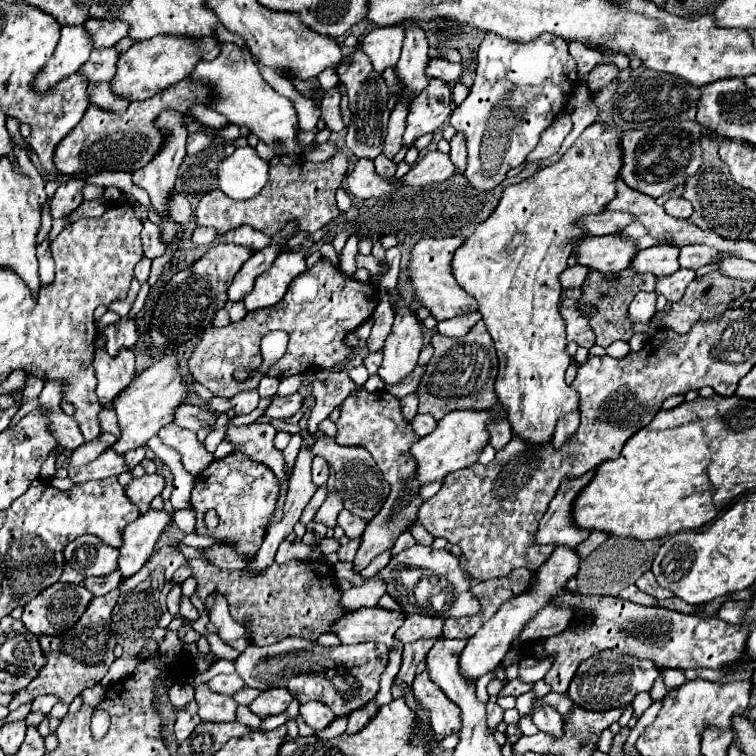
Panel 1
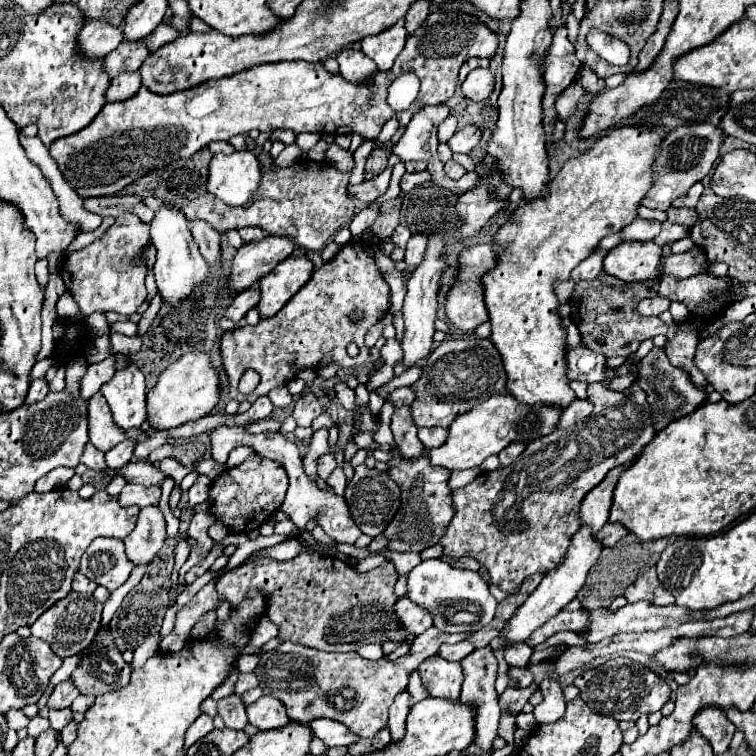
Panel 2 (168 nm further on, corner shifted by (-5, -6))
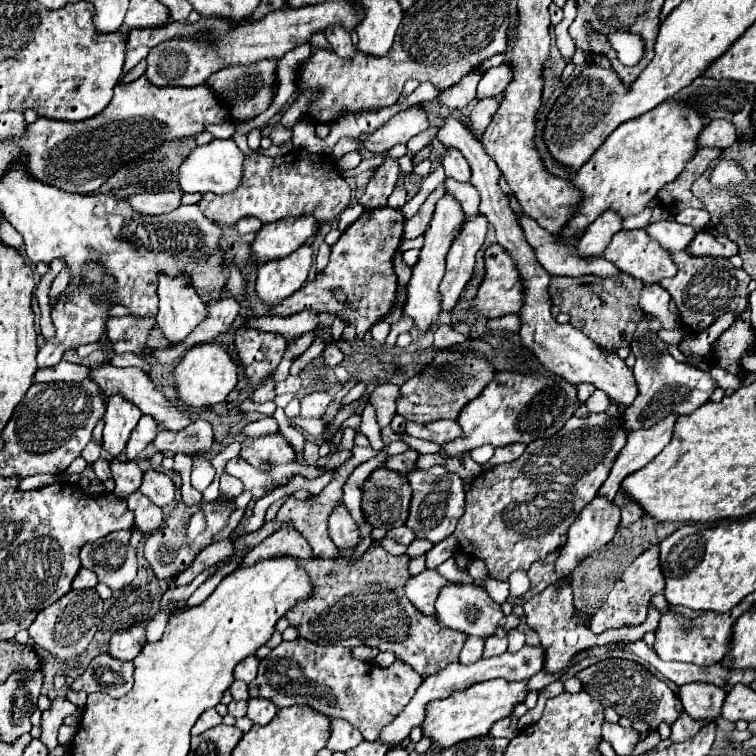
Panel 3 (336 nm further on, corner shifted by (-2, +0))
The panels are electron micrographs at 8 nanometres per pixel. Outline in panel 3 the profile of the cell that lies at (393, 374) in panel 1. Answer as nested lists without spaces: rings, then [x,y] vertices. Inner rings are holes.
[[[442,197],[436,205],[434,217],[430,225],[424,231],[424,247],[420,249],[418,263],[412,267],[412,279],[406,287],[406,303],[402,313],[406,317],[414,319],[414,325],[420,331],[428,331],[440,317],[442,313],[442,295],[440,295],[440,281],[446,273],[446,253],[450,249],[450,243],[454,241],[454,235],[458,235],[458,227],[462,225],[464,211],[460,203],[452,197]]]

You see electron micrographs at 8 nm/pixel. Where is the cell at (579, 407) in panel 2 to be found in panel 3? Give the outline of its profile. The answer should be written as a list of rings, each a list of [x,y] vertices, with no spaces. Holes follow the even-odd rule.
[[[596,389],[596,391],[594,391],[594,393],[588,397],[588,401],[586,401],[584,405],[588,407],[588,411],[596,411],[596,413],[600,413],[600,411],[606,411],[608,403],[610,403],[610,399],[606,397],[606,393]]]

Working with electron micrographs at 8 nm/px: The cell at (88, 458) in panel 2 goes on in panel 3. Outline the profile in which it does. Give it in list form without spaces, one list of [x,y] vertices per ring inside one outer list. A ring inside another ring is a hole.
[[[98,459],[92,463],[92,469],[96,473],[96,477],[106,485],[106,491],[112,493],[112,487],[114,487],[114,481],[110,481],[110,463],[106,459]]]

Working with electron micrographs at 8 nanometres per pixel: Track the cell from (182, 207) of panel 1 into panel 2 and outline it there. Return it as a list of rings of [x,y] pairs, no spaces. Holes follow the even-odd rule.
[[[191,221],[189,229],[193,233],[193,239],[195,239],[203,259],[211,267],[221,265],[221,235],[211,225],[207,225],[203,221]]]

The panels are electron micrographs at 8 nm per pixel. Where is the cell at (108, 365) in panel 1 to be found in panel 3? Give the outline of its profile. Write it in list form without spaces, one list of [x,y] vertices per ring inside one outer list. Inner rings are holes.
[[[112,395],[106,401],[106,415],[104,415],[106,427],[104,427],[102,447],[112,457],[118,457],[122,453],[122,447],[126,445],[126,439],[130,437],[140,417],[142,411],[134,403],[126,401],[122,395]]]

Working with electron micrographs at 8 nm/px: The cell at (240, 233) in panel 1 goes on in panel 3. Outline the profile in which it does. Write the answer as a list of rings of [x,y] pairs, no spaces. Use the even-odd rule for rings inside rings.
[[[244,217],[244,219],[240,219],[236,223],[236,229],[238,229],[240,235],[244,235],[244,233],[258,233],[260,227],[262,227],[262,223],[256,217]]]

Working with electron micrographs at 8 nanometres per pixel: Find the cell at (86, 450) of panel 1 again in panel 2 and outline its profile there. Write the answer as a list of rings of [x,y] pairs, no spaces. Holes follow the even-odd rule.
[[[125,439],[119,445],[115,445],[109,453],[105,453],[107,467],[109,469],[121,469],[121,467],[125,467],[131,461],[131,457],[133,457],[135,445],[137,445],[137,439]]]

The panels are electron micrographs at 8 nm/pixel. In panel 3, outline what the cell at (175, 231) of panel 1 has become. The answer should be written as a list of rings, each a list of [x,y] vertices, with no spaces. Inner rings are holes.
[[[158,273],[158,315],[156,323],[170,343],[182,341],[198,323],[208,317],[208,303],[190,283],[190,275]]]

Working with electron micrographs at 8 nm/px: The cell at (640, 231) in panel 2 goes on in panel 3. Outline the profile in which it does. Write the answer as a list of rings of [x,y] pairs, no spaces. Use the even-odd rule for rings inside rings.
[[[656,221],[648,223],[644,231],[656,239],[668,251],[682,251],[694,239],[696,229],[690,225],[680,225],[676,221]]]

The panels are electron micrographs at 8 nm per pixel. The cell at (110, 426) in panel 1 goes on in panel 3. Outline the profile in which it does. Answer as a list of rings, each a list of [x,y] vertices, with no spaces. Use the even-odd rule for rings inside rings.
[[[266,381],[266,385],[260,385],[252,397],[250,397],[254,403],[266,403],[266,401],[272,401],[274,399],[274,383],[272,381]]]

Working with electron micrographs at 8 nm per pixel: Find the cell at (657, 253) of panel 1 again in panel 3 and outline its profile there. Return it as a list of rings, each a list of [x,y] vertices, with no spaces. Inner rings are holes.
[[[698,231],[698,235],[686,247],[686,251],[696,257],[732,257],[732,255],[736,255],[738,247],[734,243],[730,243],[730,239],[710,235],[708,231]]]

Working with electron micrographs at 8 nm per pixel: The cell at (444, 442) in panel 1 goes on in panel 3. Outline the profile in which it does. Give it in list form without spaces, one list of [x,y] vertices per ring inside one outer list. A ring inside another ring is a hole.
[[[500,371],[494,381],[458,415],[458,425],[462,427],[462,437],[456,437],[442,445],[440,455],[462,457],[480,445],[502,447],[510,443],[530,443],[534,439],[544,439],[562,429],[566,419],[574,415],[576,409],[576,387],[558,377]]]

